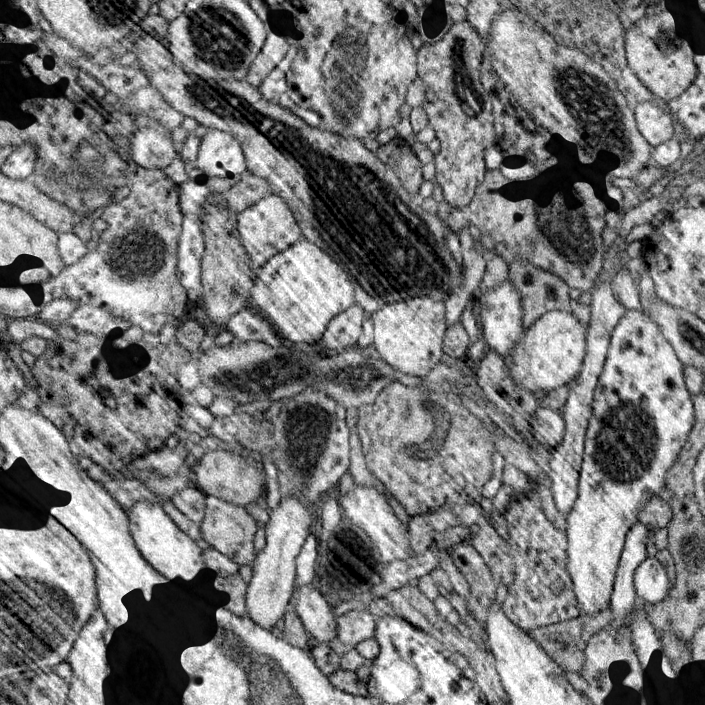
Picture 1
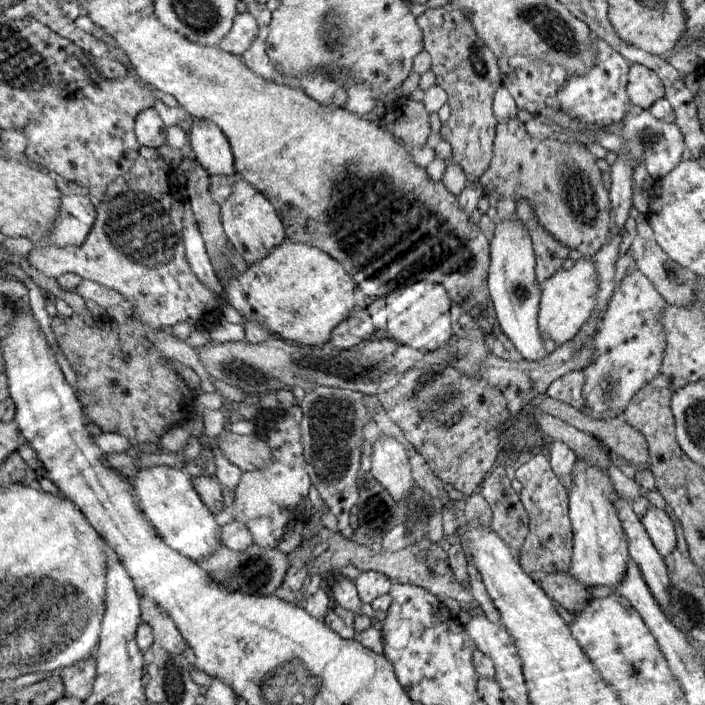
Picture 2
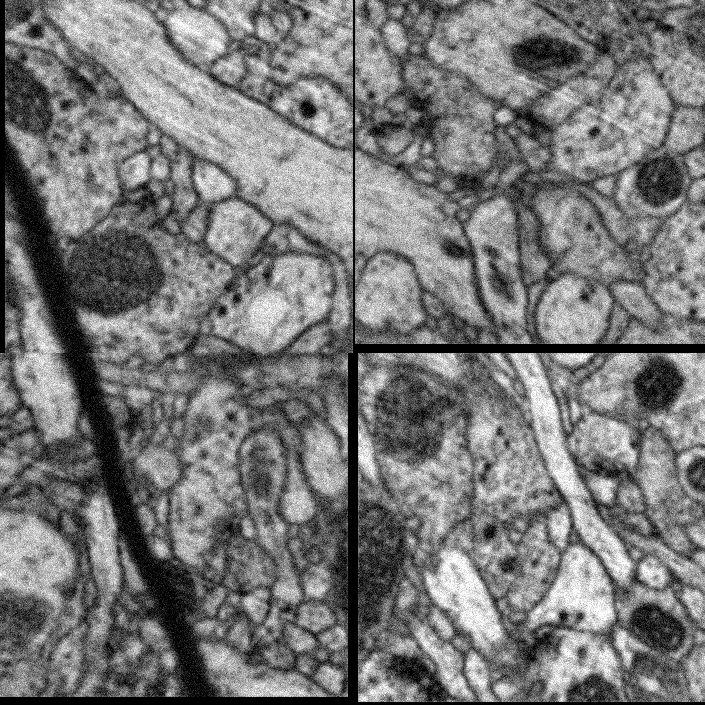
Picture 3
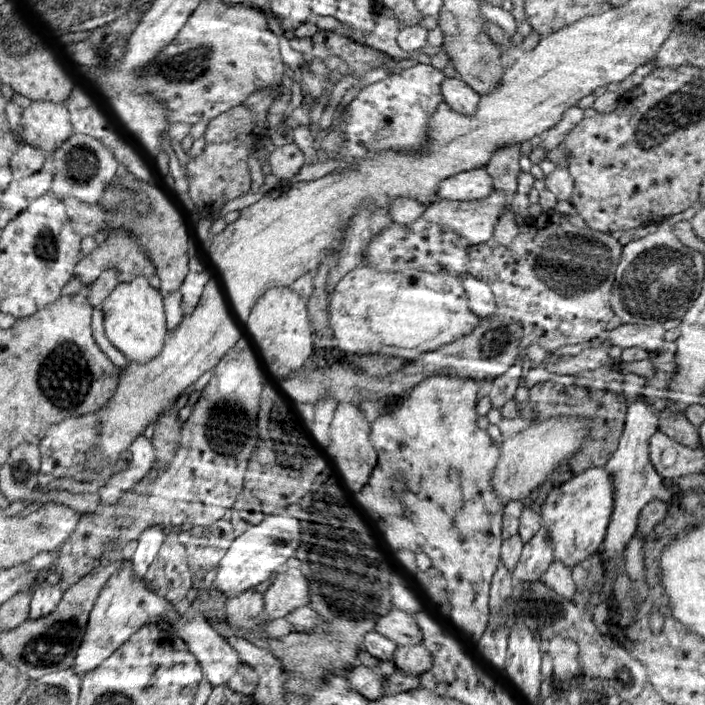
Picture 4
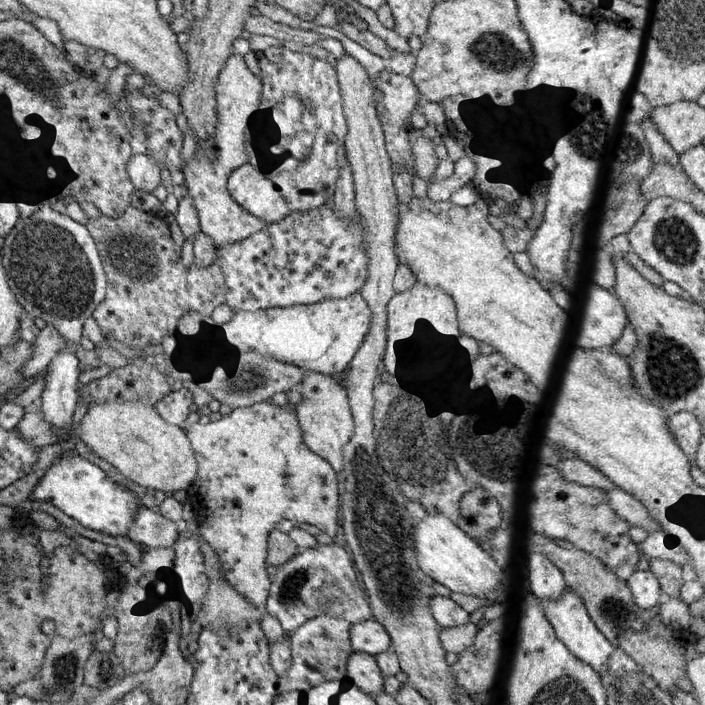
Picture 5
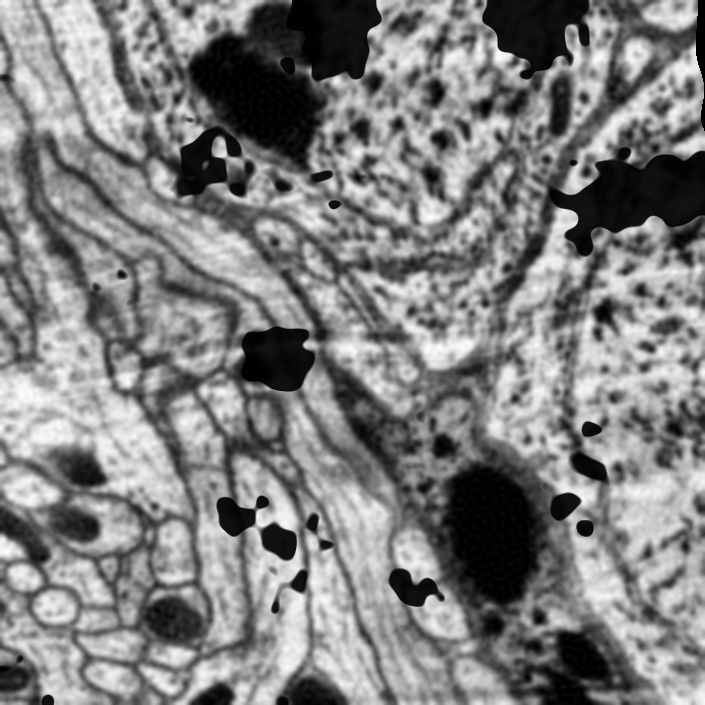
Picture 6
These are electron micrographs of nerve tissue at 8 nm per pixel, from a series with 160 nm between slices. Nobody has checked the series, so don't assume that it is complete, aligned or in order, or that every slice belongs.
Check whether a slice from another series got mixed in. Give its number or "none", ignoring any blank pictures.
6

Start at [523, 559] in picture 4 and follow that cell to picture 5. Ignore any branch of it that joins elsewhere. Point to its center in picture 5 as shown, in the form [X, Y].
[153, 530]

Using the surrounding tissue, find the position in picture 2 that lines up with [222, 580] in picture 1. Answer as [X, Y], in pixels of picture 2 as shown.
[258, 559]

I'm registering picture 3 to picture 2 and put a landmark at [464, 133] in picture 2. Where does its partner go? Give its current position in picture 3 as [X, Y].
[451, 153]

